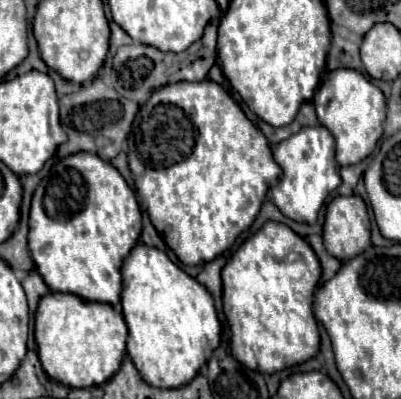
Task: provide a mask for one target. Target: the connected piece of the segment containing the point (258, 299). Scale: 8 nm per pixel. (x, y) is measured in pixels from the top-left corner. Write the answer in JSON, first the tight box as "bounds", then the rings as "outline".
{"bounds":[223,221,321,373],"outline":[[[267,221],[223,267],[223,311],[231,327],[231,353],[247,369],[277,373],[313,359],[319,351],[319,329],[313,315],[313,293],[321,279],[321,263],[311,245],[283,223]]]}

